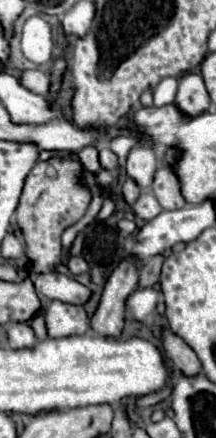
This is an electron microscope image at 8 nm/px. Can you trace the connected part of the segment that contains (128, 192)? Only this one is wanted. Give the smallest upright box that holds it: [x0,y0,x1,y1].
[122,178,142,204]

